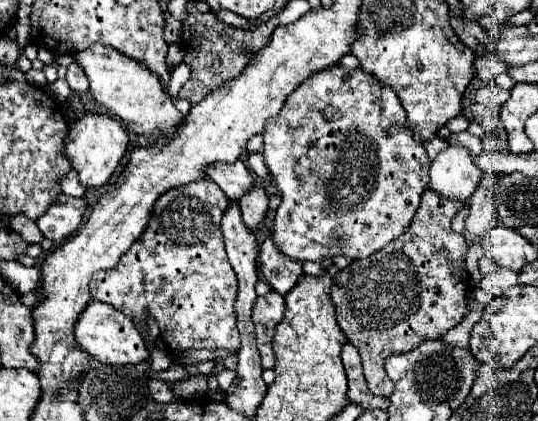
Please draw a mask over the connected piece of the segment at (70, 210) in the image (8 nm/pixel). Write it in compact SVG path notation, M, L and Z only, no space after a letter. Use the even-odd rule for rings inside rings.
M68 195L58 197L54 205L36 221L42 235L54 243L64 243L72 237L82 223L82 215L86 211L84 199L72 199Z

